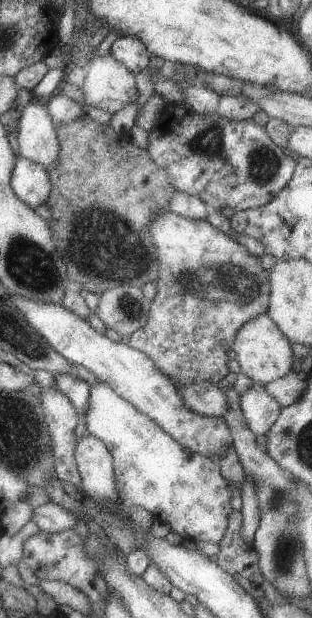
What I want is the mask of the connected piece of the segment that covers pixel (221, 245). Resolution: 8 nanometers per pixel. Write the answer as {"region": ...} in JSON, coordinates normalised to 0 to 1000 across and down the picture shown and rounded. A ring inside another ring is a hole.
{"region":[[[548,341],[510,345],[478,361],[478,380],[490,387],[510,426],[510,448],[497,455],[503,477],[484,487],[465,529],[420,542],[413,561],[471,574],[529,610],[567,617],[567,626],[631,617],[670,617],[696,623],[734,604],[734,581],[721,578],[721,565],[740,565],[779,523],[843,510],[862,497],[862,439],[837,432],[830,416],[804,413],[785,400],[683,367],[663,354],[593,354]]]}

